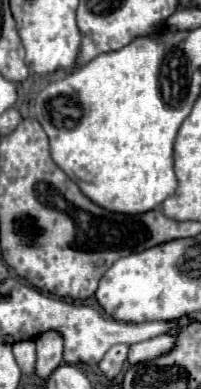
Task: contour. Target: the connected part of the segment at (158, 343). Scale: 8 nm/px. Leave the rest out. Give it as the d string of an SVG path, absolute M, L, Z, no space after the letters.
M160 335L154 339L148 339L144 343L138 343L138 349L130 349L128 363L144 363L148 359L158 359L160 355L166 355L176 345L176 335Z

